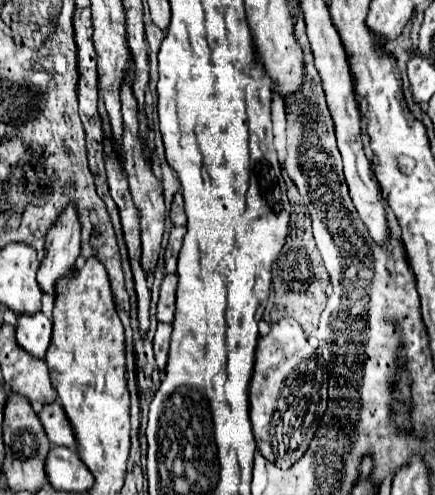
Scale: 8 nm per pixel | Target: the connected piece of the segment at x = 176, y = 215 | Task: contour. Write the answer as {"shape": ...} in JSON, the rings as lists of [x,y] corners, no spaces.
{"shape":[[[176,194],[176,196],[174,196],[172,210],[170,210],[170,218],[172,218],[174,226],[186,226],[186,214],[184,214],[184,200],[182,200],[182,194]]]}

